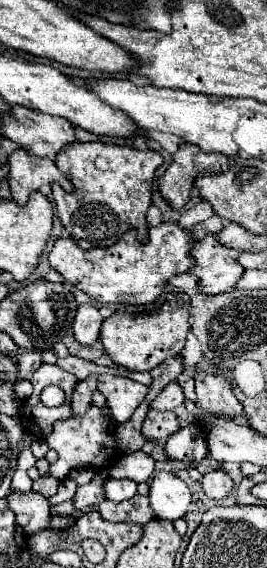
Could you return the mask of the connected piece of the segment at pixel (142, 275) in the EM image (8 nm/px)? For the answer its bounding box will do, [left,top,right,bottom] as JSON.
[49,222,194,304]

